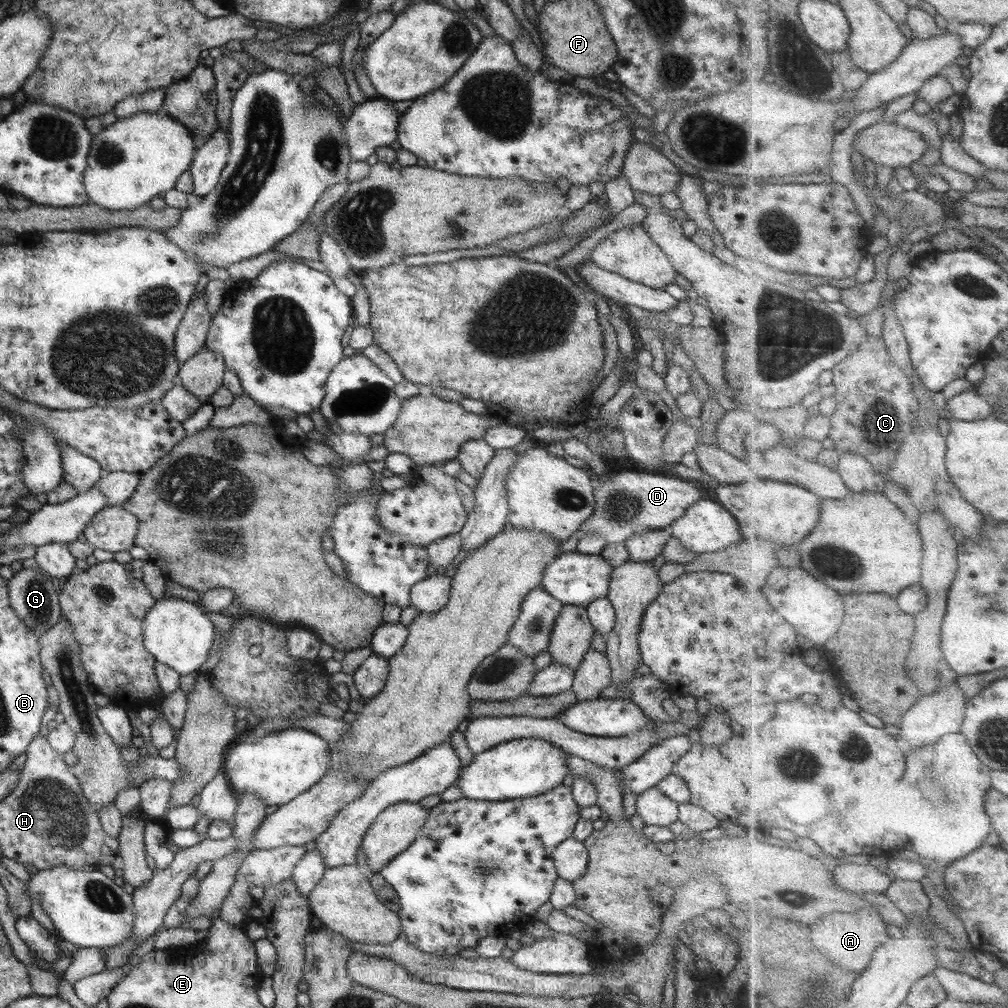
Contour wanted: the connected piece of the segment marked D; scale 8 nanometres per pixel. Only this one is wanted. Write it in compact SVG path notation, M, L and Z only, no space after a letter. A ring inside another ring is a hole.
M621 471L610 473L606 479L595 482L593 495L596 500L594 513L584 521L580 531L572 534L562 542L563 552L576 551L577 542L583 535L600 534L607 544L624 544L630 536L642 530L669 529L672 522L684 516L687 507L692 506L704 496L704 490L690 480L672 474L656 474L656 472Z

